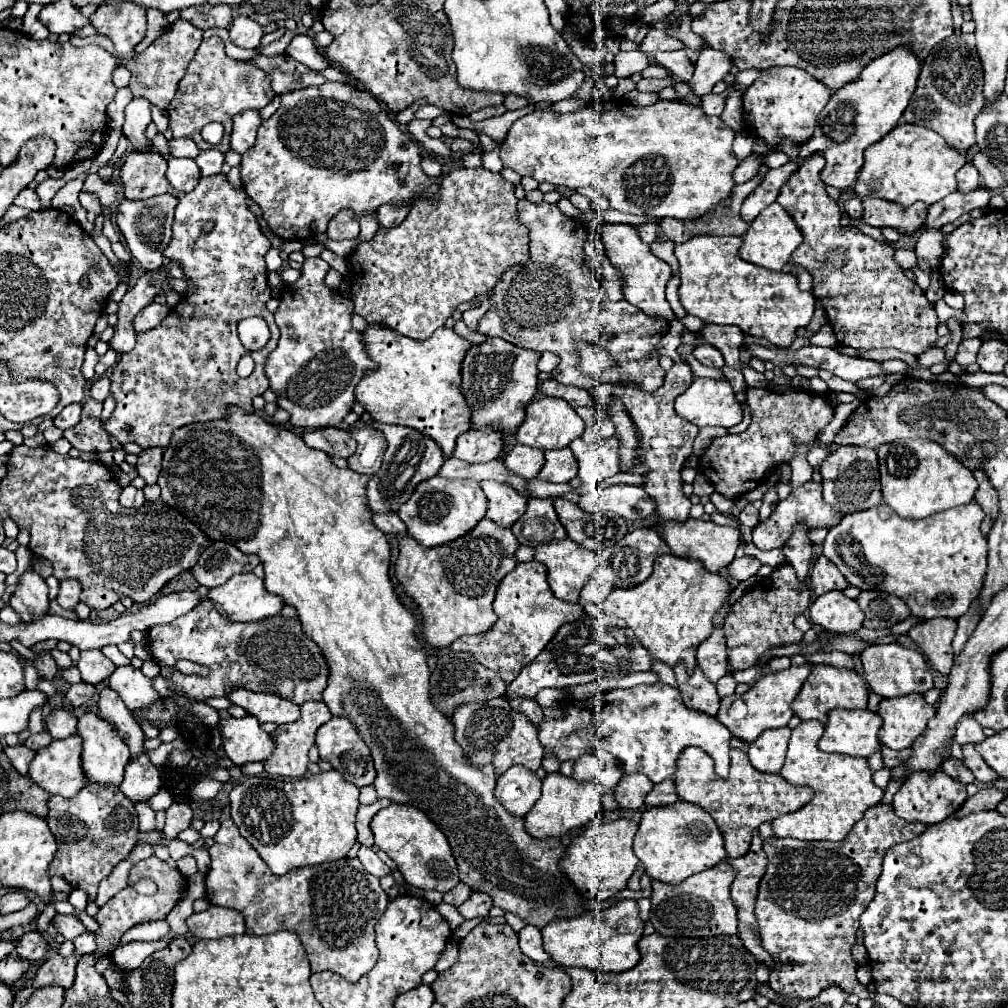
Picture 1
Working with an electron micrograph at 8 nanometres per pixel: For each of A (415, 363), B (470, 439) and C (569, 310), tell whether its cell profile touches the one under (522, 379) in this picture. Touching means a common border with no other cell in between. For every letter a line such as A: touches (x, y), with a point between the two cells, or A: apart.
A: touches (461, 391)
B: touches (491, 430)
C: touches (513, 343)

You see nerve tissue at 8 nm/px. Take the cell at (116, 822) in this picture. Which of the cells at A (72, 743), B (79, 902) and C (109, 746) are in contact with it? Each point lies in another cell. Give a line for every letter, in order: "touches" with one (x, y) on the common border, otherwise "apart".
A: touches (69, 797)
B: touches (84, 891)
C: touches (103, 784)

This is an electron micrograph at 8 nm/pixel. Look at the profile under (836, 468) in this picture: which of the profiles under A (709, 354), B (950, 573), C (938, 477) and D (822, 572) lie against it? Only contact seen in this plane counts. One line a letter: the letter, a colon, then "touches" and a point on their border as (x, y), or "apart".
A: apart
B: touches (864, 509)
C: touches (879, 476)
D: apart

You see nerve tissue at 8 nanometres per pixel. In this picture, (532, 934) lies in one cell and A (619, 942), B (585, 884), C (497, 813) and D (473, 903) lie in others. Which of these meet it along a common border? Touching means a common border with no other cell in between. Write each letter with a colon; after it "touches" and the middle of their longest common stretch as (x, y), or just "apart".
A: touches (542, 946)
B: apart
C: touches (534, 925)
D: apart

